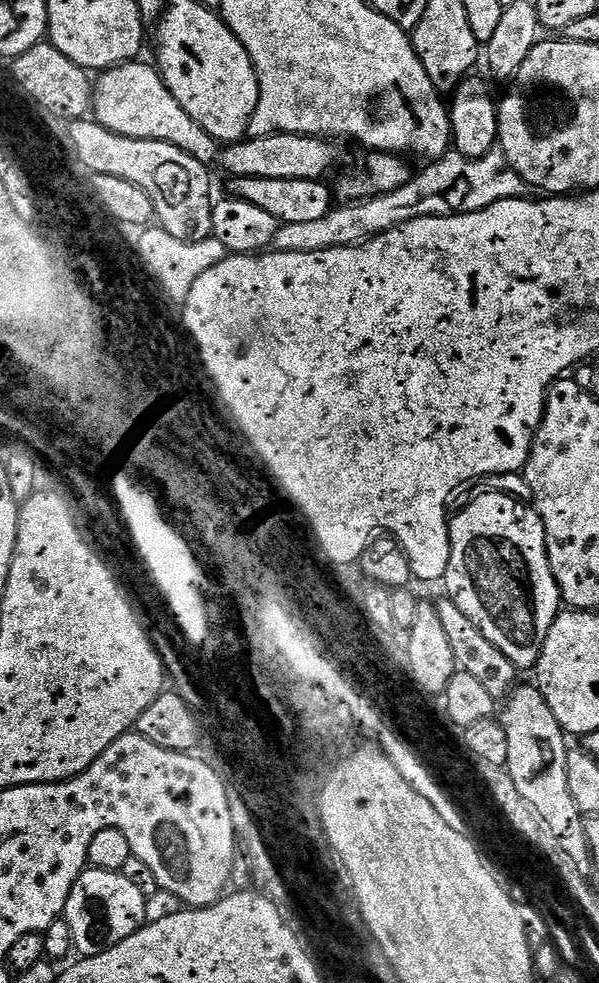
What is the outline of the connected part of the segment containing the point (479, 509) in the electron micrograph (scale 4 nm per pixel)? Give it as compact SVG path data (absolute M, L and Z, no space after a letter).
M484 490L481 493L481 496L474 497L457 516L455 513L451 517L448 533L450 534L452 553L450 554L450 566L446 566L442 587L448 591L445 593L456 603L458 610L462 610L462 614L466 614L466 618L470 618L470 622L474 622L474 626L478 626L478 630L482 630L482 634L486 634L486 638L490 638L490 642L494 642L494 646L498 646L498 650L506 658L510 658L510 662L517 670L524 670L524 668L532 670L535 669L538 658L542 654L542 646L546 642L546 634L550 634L550 626L554 626L557 616L562 611L560 587L556 585L556 579L550 570L550 562L548 561L544 523L539 514L536 513L535 507L529 506L525 501L515 500L512 496L507 496L501 492Z

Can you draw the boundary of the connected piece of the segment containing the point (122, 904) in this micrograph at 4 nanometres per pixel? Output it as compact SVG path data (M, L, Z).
M91 866L74 882L64 907L63 923L68 923L68 932L76 943L81 957L97 956L130 938L146 921L146 898L123 872L98 870Z

